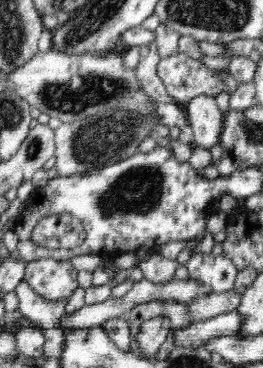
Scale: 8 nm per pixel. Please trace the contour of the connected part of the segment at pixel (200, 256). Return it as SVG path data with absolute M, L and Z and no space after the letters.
M192 246L190 260L186 264L190 277L209 284L215 293L233 290L240 273L237 266L223 255L214 257L210 253L195 251L197 249Z

